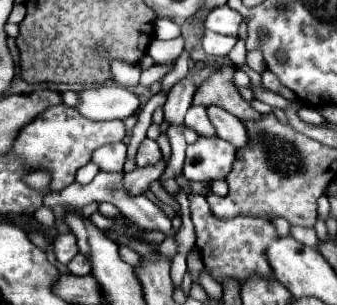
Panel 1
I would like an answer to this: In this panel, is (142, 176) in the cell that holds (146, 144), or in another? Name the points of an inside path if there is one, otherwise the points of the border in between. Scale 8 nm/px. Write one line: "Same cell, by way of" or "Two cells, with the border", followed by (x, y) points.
Two cells, with the border (138, 167), (147, 167), (147, 165), (153, 165), (153, 163), (157, 163), (159, 159), (163, 158)

